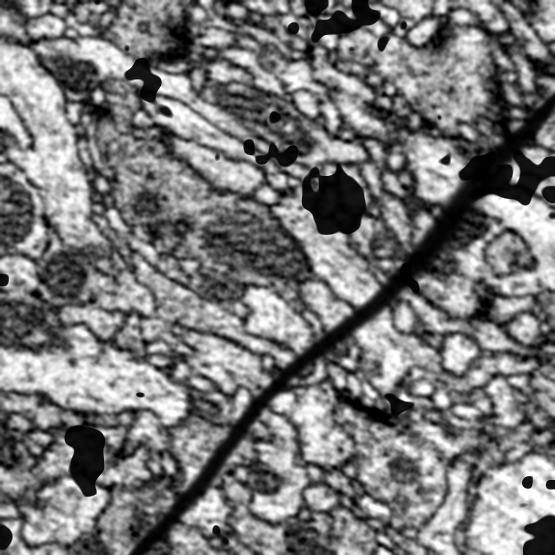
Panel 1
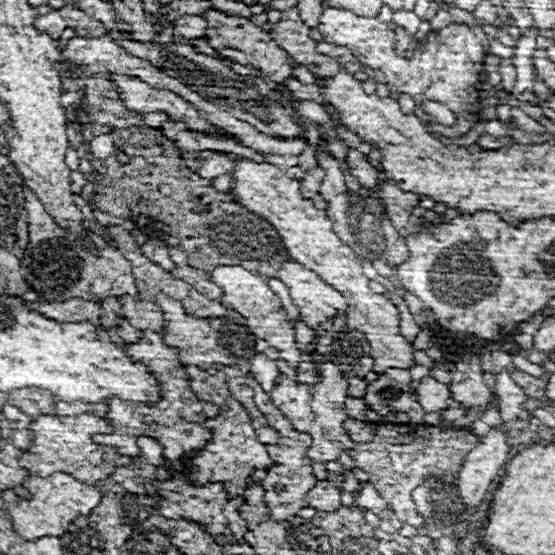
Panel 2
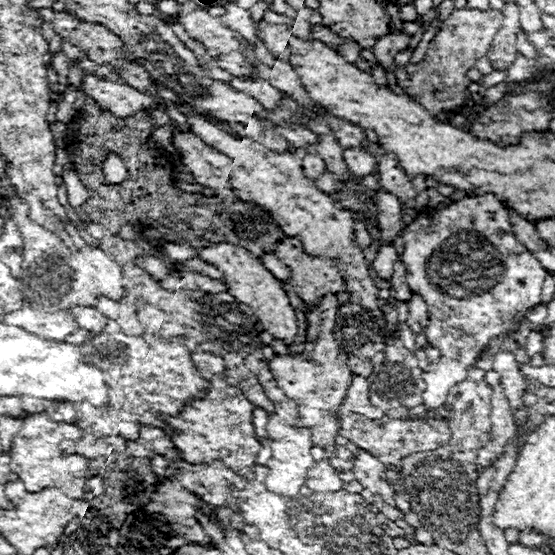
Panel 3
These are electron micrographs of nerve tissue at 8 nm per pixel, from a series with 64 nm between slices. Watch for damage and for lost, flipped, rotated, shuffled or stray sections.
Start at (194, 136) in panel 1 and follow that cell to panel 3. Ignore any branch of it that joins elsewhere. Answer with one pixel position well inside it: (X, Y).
(122, 100)

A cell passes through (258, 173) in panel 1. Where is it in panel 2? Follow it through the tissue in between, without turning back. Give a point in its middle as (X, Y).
(210, 165)

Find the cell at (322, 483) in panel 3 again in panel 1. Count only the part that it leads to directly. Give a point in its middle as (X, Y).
(320, 498)

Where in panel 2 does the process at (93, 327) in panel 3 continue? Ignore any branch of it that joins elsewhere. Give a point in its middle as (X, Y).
(110, 310)

